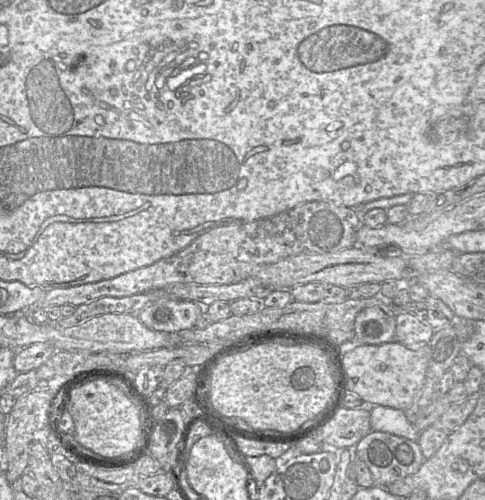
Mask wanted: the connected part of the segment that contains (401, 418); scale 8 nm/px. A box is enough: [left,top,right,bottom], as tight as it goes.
[360,403,420,441]

